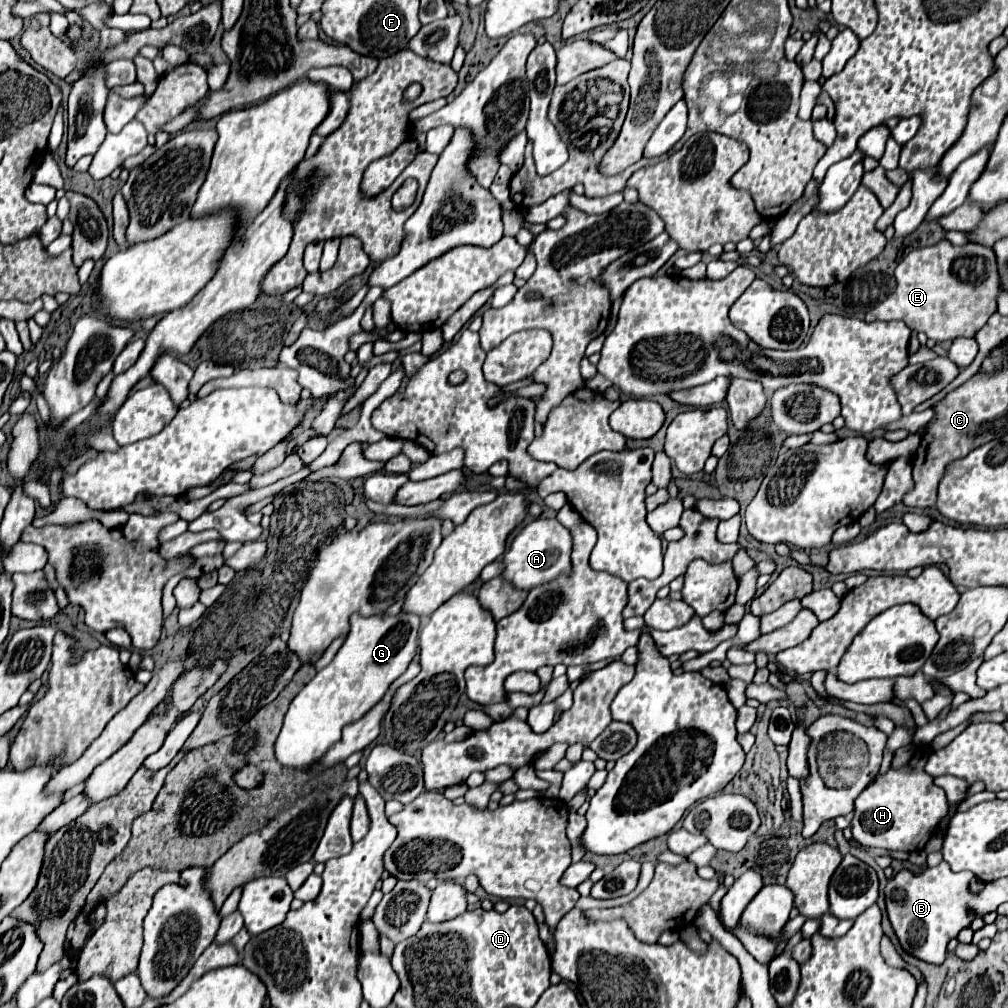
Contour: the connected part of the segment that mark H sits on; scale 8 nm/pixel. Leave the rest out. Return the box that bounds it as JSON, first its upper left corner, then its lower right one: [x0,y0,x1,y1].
[852,747,948,853]

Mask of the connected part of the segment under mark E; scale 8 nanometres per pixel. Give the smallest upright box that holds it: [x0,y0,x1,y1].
[866,241,1000,341]

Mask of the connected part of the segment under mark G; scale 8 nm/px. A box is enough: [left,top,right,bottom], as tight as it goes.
[274,613,420,769]

